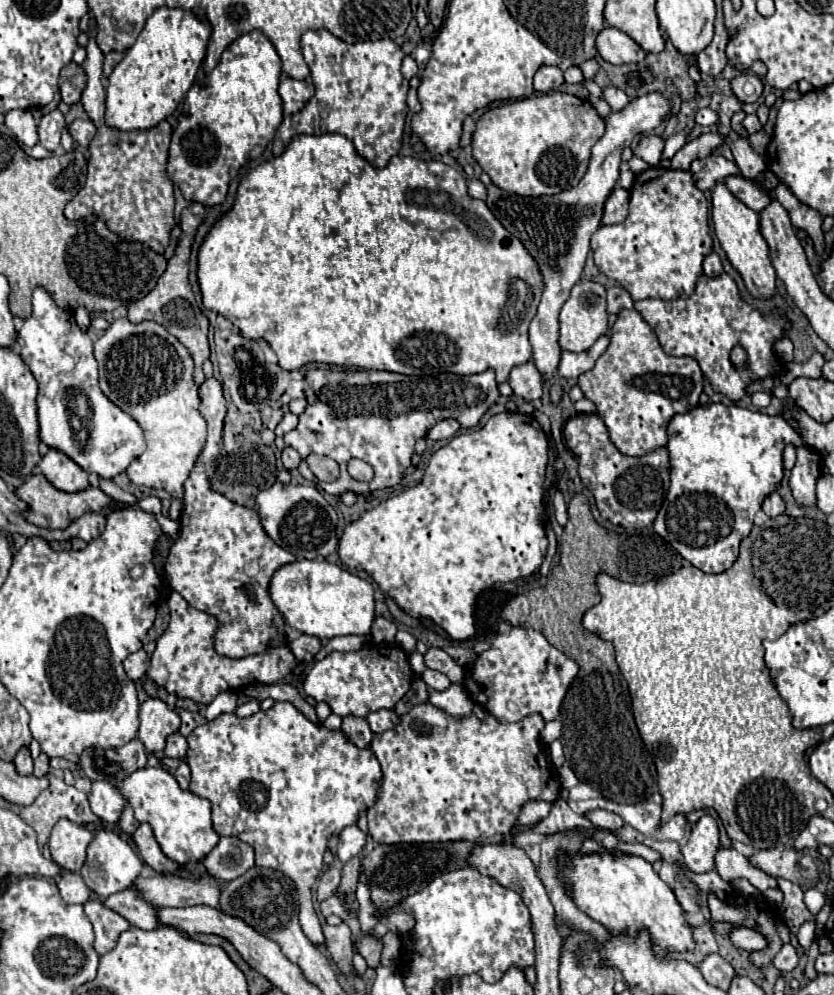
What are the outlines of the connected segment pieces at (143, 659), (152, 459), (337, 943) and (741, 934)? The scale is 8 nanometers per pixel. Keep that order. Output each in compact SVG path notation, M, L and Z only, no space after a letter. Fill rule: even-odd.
M138 650L138 652L134 652L134 654L130 654L126 660L124 660L124 670L126 670L126 674L128 674L128 678L130 680L140 680L144 674L146 674L146 670L148 670L148 654L144 652L144 650Z
M120 318L94 342L94 356L98 360L102 392L120 410L130 414L146 436L148 448L128 466L128 478L136 486L162 488L182 500L184 482L206 444L206 420L198 410L190 352L158 322L134 324L128 318Z
M342 922L340 926L323 925L323 934L326 936L326 948L336 962L338 970L344 976L356 976L356 970L352 966L352 944L350 944L350 928Z
M734 926L730 932L728 932L728 938L732 940L732 944L740 950L760 950L766 946L766 938L762 934L758 934L756 930L750 930L750 928L742 928L742 926Z

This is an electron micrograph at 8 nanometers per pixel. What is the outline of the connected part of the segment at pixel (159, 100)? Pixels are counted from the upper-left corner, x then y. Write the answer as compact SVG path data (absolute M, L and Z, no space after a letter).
M158 8L108 78L106 124L124 132L146 130L170 116L196 80L210 42L210 30L210 24L190 10Z

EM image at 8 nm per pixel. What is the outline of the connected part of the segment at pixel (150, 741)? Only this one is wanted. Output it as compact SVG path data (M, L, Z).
M148 698L140 704L140 730L138 738L150 752L162 752L166 738L180 728L180 718L162 700Z

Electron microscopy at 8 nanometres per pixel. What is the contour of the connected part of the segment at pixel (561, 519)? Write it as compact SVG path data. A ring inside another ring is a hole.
M555 492L554 494L554 511L558 524L560 524L560 526L566 526L566 520L568 520L568 514L566 514L566 502L564 502L564 498L562 498L560 492Z

